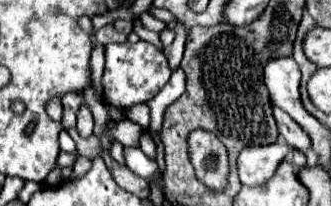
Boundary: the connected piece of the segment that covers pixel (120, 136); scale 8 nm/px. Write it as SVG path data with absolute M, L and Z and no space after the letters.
M122 118L122 120L118 120L118 122L110 122L108 132L100 138L100 142L104 144L106 150L108 150L108 146L110 146L110 140L112 140L112 138L120 140L122 146L138 146L138 140L140 140L142 132L144 132L144 130L142 130L136 122L132 122L132 120L128 120L128 118Z

